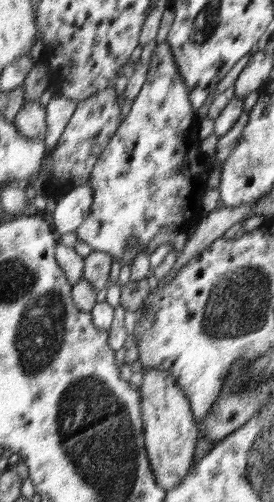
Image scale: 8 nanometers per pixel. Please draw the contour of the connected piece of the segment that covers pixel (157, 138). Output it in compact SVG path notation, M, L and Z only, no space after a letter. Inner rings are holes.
M167 41L159 45L157 44L154 52L155 55L153 55L150 60L150 67L147 72L147 77L145 78L145 83L135 97L131 110L121 121L119 128L117 128L115 134L111 136L107 146L105 146L103 152L101 152L94 164L93 170L88 178L88 183L93 189L93 202L91 203L89 214L76 230L79 240L83 240L83 242L89 244L94 250L108 252L113 257L113 260L117 260L121 266L122 264L132 264L133 260L135 260L135 256L137 256L139 252L145 252L149 246L149 242L155 238L155 235L163 226L175 224L175 226L186 228L195 222L196 218L199 217L199 210L201 210L201 199L205 195L206 183L204 180L210 172L208 162L201 157L199 144L193 145L191 143L190 129L191 124L193 124L193 119L196 117L196 112L190 103L187 87L179 75L179 69L177 69L177 65L175 64L170 44ZM130 236L135 236L135 238L137 238L137 245L135 245L133 249L125 249L124 244Z

